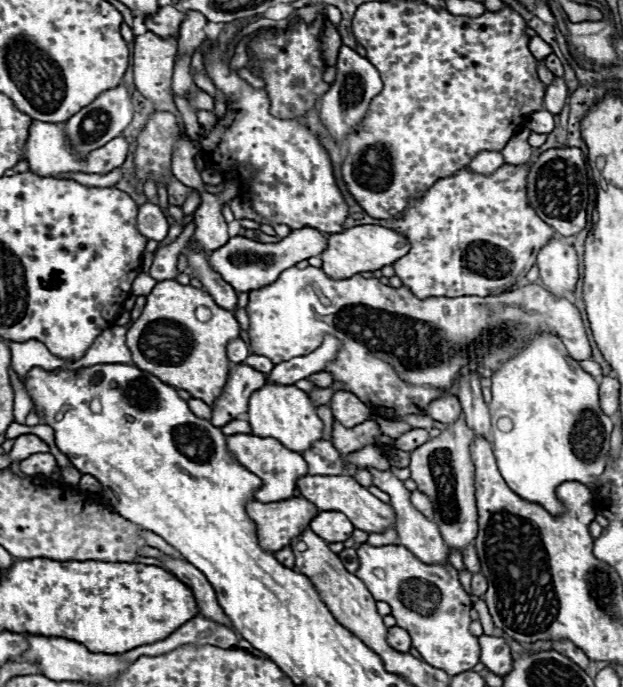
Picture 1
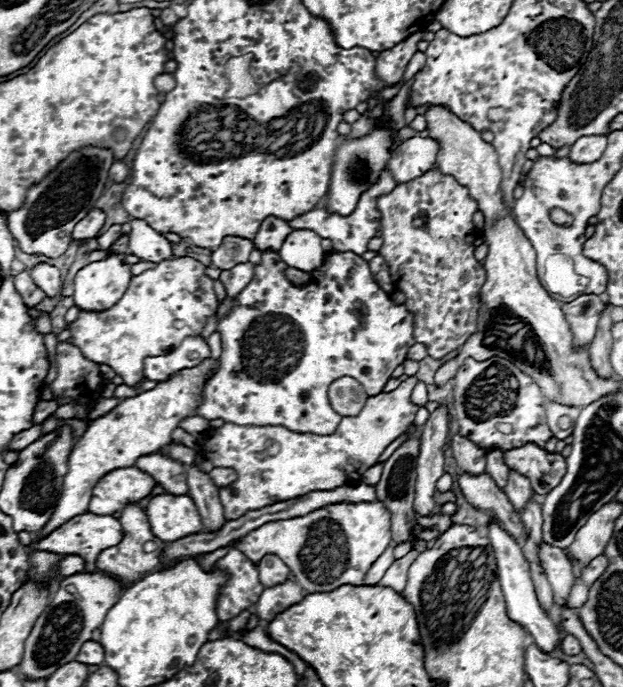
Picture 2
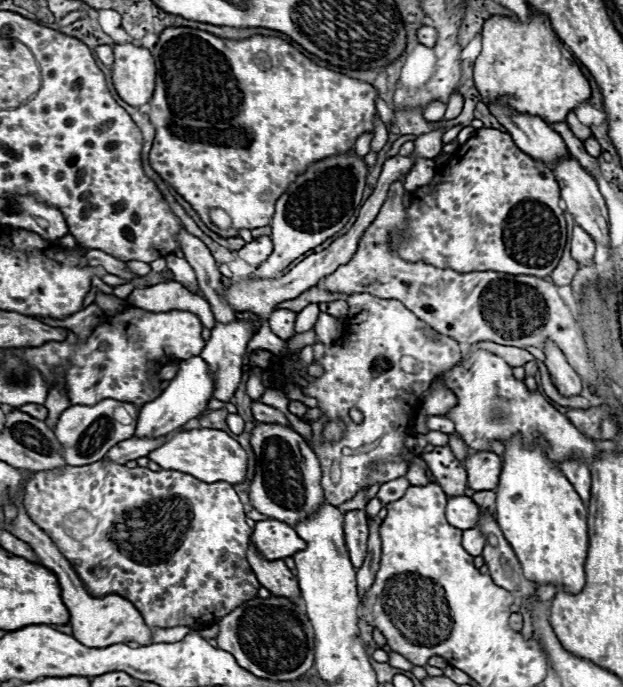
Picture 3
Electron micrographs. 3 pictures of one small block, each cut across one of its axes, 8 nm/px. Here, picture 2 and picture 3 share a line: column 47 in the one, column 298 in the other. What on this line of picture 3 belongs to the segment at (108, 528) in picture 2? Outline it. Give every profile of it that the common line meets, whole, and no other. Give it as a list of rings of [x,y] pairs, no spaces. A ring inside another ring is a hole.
[[[280,520],[256,522],[250,542],[266,560],[282,560],[306,548],[304,540],[296,536],[296,530]]]

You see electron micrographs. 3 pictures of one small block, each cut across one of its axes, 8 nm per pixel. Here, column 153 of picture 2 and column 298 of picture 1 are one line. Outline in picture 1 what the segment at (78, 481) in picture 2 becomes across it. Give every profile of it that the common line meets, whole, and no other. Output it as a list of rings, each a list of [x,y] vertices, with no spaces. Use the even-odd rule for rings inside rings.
[[[264,384],[260,390],[256,390],[250,396],[248,422],[254,436],[276,438],[288,450],[294,450],[300,454],[306,452],[316,440],[320,440],[324,430],[324,424],[318,418],[316,408],[312,406],[308,394],[296,386],[278,386],[278,384]]]

